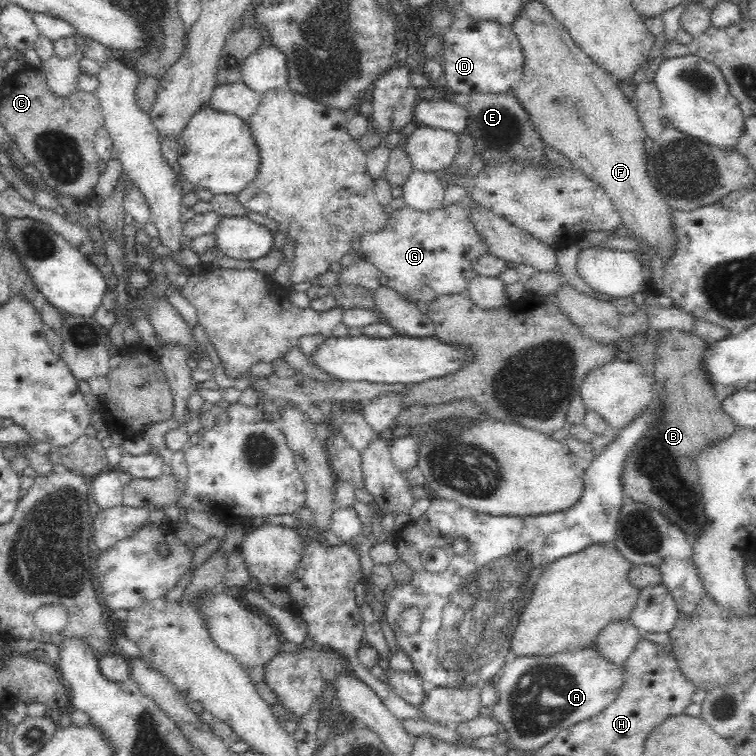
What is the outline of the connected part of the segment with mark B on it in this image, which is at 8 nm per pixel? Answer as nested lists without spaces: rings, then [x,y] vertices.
[[[664,330],[664,332],[659,332],[658,340],[656,340],[656,364],[654,364],[654,376],[652,378],[653,385],[659,385],[662,388],[658,397],[654,398],[655,404],[659,406],[655,421],[651,424],[652,428],[648,430],[648,436],[644,436],[642,440],[640,440],[640,444],[636,444],[636,448],[630,451],[626,462],[624,463],[624,468],[622,471],[622,486],[623,486],[623,494],[631,500],[642,503],[642,506],[648,508],[654,508],[659,510],[670,523],[678,526],[680,531],[684,532],[684,535],[688,536],[690,539],[690,546],[692,546],[692,541],[697,539],[697,536],[700,534],[700,529],[705,527],[705,524],[709,521],[707,516],[704,516],[704,501],[702,500],[702,487],[700,484],[700,476],[698,476],[698,470],[696,470],[696,464],[694,464],[694,460],[696,460],[697,456],[706,448],[712,448],[716,442],[722,442],[722,440],[726,440],[726,438],[730,438],[732,434],[736,432],[736,426],[730,419],[730,416],[726,414],[726,412],[722,411],[722,396],[720,392],[714,388],[712,385],[712,381],[707,376],[705,369],[703,368],[703,354],[706,348],[708,347],[708,343],[704,342],[698,336],[694,334],[685,334],[684,332],[679,332],[678,330]]]

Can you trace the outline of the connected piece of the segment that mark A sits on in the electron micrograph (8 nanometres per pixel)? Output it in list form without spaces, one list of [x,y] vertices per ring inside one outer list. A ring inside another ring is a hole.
[[[594,644],[571,653],[556,653],[549,657],[516,657],[512,662],[505,663],[505,667],[492,682],[497,700],[490,707],[490,716],[507,731],[508,748],[517,750],[521,754],[537,751],[567,728],[602,712],[602,708],[606,708],[616,698],[618,686],[622,686],[622,678],[624,678],[622,668],[624,663],[608,663],[606,659],[602,659],[596,653]]]

